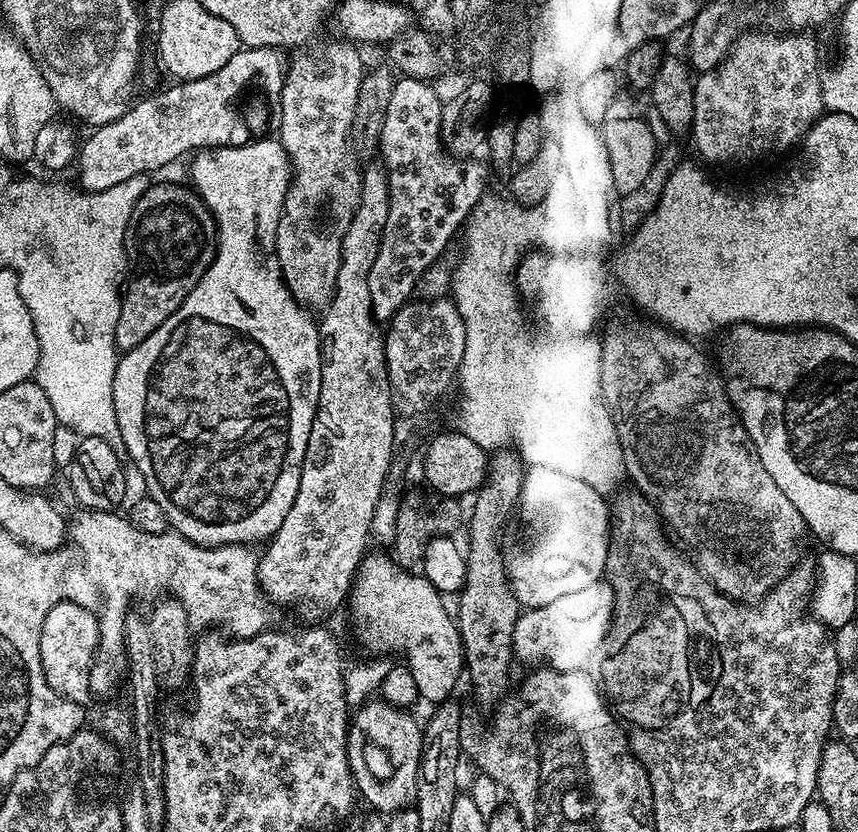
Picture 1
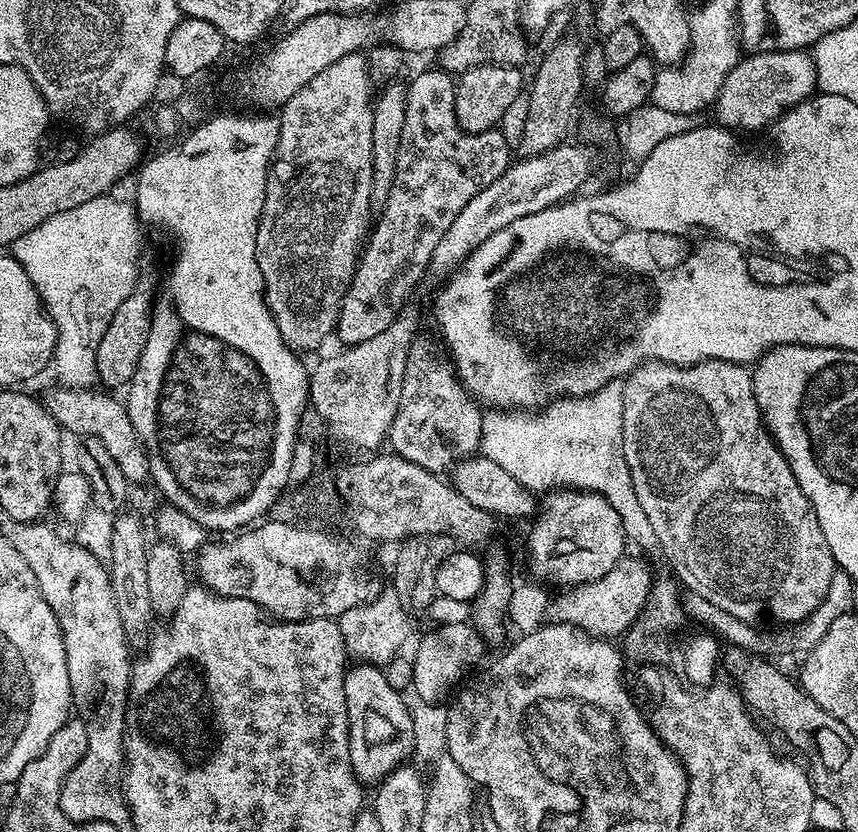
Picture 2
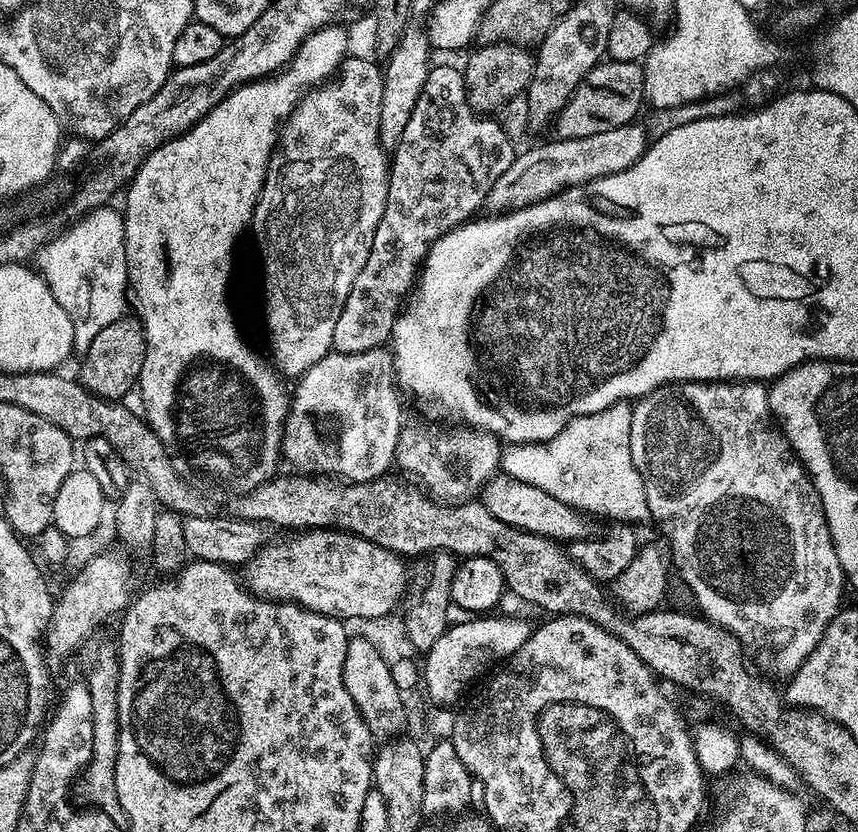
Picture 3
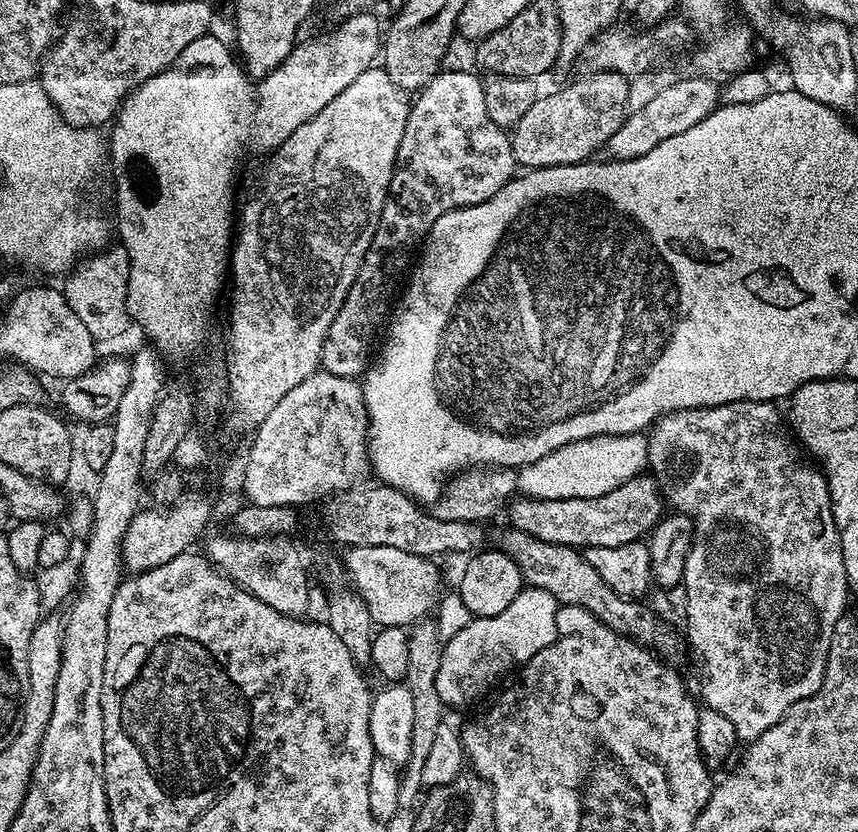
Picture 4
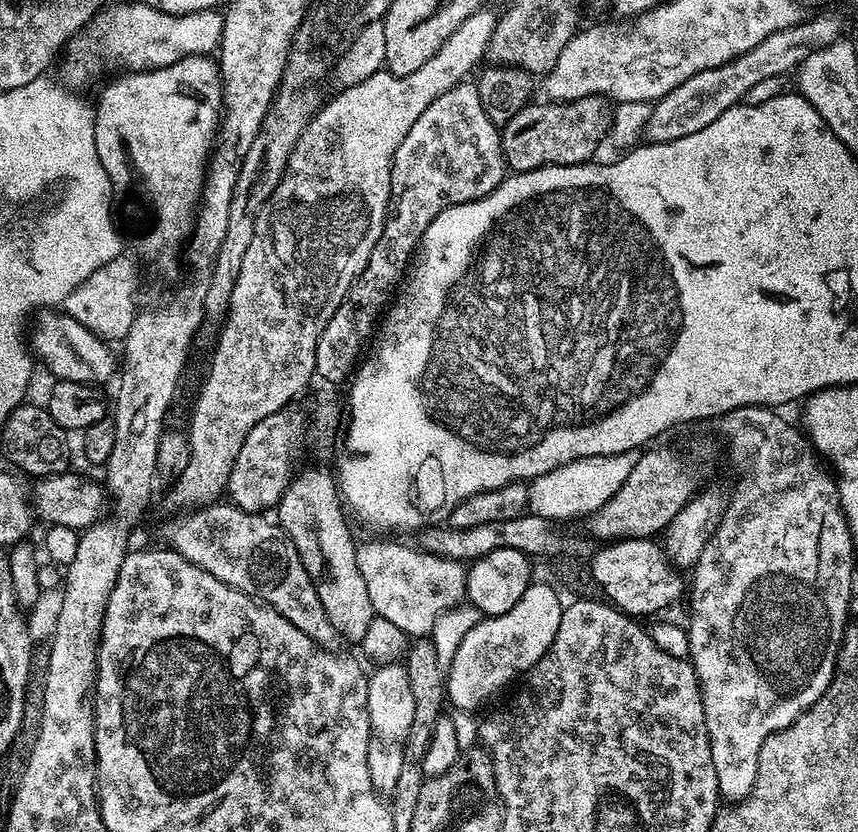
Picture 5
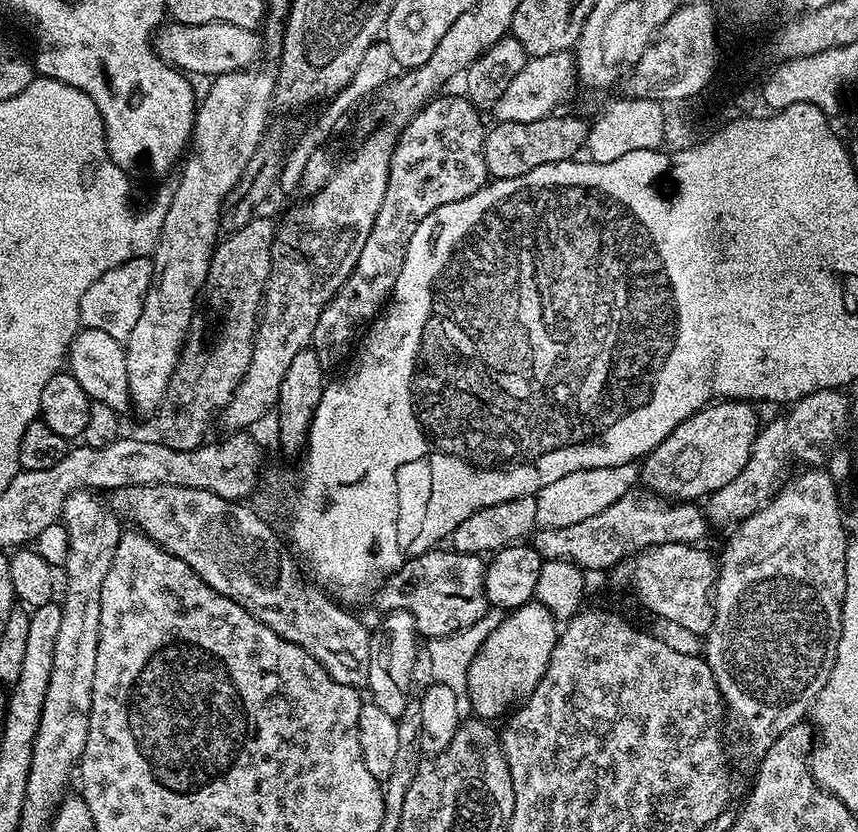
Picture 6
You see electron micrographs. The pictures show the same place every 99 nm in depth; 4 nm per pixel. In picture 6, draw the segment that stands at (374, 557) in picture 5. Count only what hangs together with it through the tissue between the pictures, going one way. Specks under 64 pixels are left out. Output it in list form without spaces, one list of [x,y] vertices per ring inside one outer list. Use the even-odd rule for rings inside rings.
[[[451,550],[440,551],[424,552],[420,556],[414,557],[413,560],[406,561],[398,571],[392,573],[380,585],[374,596],[374,600],[384,607],[385,613],[409,612],[416,623],[417,633],[424,638],[452,636],[466,626],[474,626],[474,622],[481,620],[488,613],[490,607],[488,595],[484,589],[485,561],[479,556]]]

